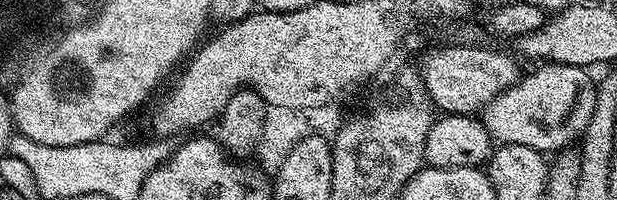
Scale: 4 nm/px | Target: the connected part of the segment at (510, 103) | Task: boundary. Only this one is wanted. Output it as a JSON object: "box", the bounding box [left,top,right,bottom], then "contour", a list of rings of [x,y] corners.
{"box":[480,62,596,154],"contour":[[[542,62],[535,72],[523,75],[508,90],[501,92],[492,102],[488,102],[480,113],[482,125],[488,130],[491,141],[498,144],[515,144],[528,146],[543,154],[561,153],[568,144],[577,141],[588,126],[588,118],[592,118],[592,110],[596,110],[596,84],[590,81],[590,72],[584,68],[567,64],[551,64]]]}

